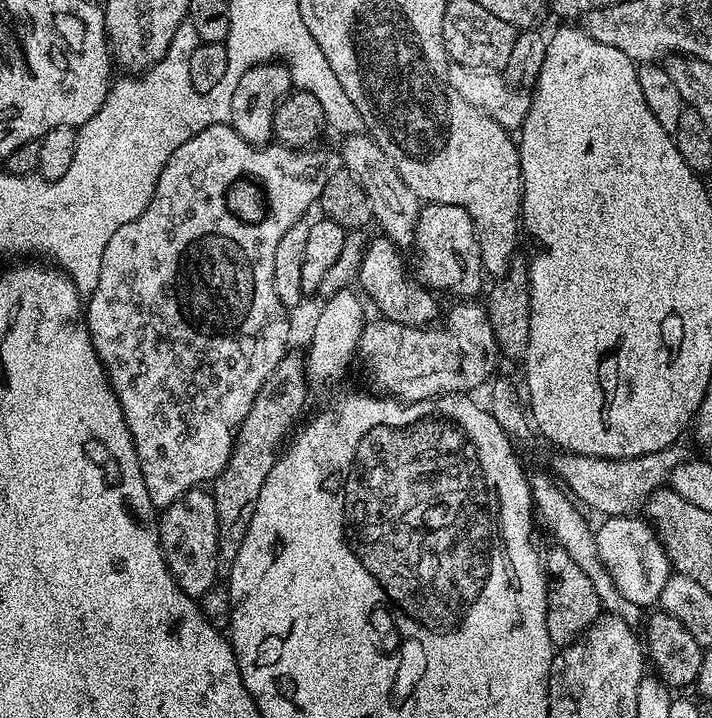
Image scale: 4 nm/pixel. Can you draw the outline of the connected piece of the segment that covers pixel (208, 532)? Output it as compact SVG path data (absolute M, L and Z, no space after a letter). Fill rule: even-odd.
M203 487L192 488L182 498L159 513L160 545L166 566L174 582L193 598L206 594L206 590L217 587L218 569L218 514L211 491Z

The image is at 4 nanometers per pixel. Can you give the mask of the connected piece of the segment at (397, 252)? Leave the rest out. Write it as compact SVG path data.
M380 234L377 237L377 240L376 237L369 239L364 250L358 281L359 291L372 299L373 306L380 311L377 313L383 319L415 328L431 325L435 321L432 319L440 312L439 306L436 305L437 297L419 279L411 280L408 277L408 272L404 269L404 260L400 257L403 256L401 249L387 236Z

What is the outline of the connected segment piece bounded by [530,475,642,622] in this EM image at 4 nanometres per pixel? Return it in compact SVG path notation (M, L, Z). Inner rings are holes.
M533 475L530 480L532 507L539 523L541 520L548 527L549 534L556 539L553 541L559 547L564 548L566 554L570 554L570 558L574 558L574 562L578 562L578 566L582 566L586 578L590 578L590 582L594 582L594 590L598 594L601 609L605 613L618 616L625 622L633 622L632 620L638 619L639 616L642 616L641 609L637 608L635 604L626 602L626 598L622 598L622 594L616 589L610 574L604 569L598 558L593 525L588 525L587 518L583 516L585 513L573 503L569 493L551 475L548 476L535 477Z

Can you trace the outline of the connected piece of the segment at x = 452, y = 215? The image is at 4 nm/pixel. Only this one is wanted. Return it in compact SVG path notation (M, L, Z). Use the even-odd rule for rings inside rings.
M425 203L416 223L415 252L419 279L429 289L437 293L449 292L456 296L452 298L476 298L479 297L480 287L481 292L485 287L486 273L480 253L480 237L475 222L462 206Z

